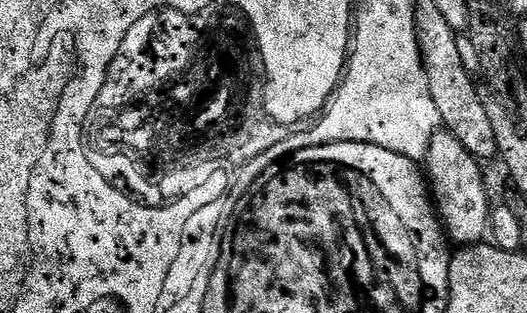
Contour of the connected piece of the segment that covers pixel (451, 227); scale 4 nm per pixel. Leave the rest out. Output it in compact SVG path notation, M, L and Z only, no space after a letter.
M437 131L430 139L428 153L424 156L426 180L430 186L430 196L435 204L440 224L444 227L447 240L457 246L475 245L485 240L488 232L488 189L480 174L481 162L454 139L447 131Z

